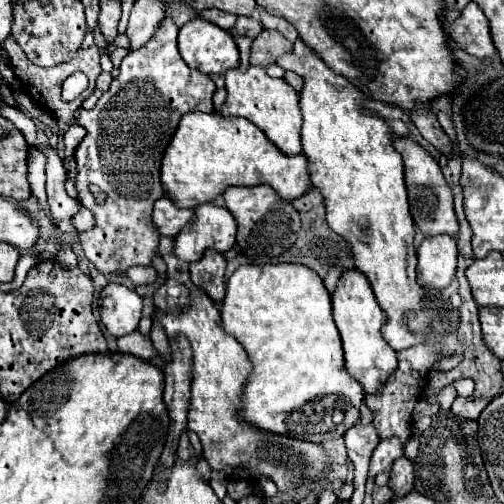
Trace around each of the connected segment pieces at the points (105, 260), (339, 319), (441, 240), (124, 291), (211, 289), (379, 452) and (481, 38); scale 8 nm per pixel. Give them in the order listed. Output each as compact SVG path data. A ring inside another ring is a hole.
M165 18L161 28L157 28L155 36L141 46L139 50L131 50L121 66L119 76L113 78L111 88L99 98L93 110L79 110L77 124L87 130L87 136L75 150L77 160L77 190L79 202L95 214L95 226L87 232L81 232L81 246L85 256L97 266L99 272L127 272L135 264L151 264L151 256L159 244L159 232L153 224L153 202L165 196L165 188L161 184L161 160L163 154L179 126L179 120L187 112L213 112L213 80L189 68L177 50L177 32L179 28L171 18ZM89 184L99 186L107 198L105 204L97 204L93 198Z
M349 270L341 276L333 294L333 318L343 340L347 372L359 384L363 384L365 394L375 394L383 386L383 380L387 380L389 374L397 370L397 352L385 342L381 334L381 328L387 322L387 314L377 304L371 284L363 272Z
M451 236L425 238L417 250L417 282L441 292L455 278L457 268L457 244Z
M107 284L101 290L101 322L113 336L125 336L137 330L143 310L143 298L121 284Z
M207 250L199 262L191 264L191 282L207 292L213 302L225 296L225 256Z
M385 438L379 442L379 446L375 448L373 456L371 456L371 466L369 466L369 474L377 476L379 472L391 470L391 464L403 456L403 442L399 438Z
M469 2L461 16L449 26L449 36L471 56L491 58L497 52L491 40L489 22L475 2Z

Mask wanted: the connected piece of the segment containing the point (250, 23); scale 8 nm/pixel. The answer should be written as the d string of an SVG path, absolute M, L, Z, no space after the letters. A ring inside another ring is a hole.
M239 16L239 18L237 18L237 24L235 24L231 30L233 30L235 34L243 34L243 36L255 38L255 36L263 30L263 26L261 26L261 22L257 22L257 20L249 18L249 16Z

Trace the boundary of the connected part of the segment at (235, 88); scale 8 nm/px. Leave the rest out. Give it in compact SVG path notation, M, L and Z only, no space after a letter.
M249 66L245 72L253 72L253 104L251 104L251 94L249 94L251 80L245 82L243 76L237 76L237 84L225 84L229 98L223 104L223 116L247 118L255 126L259 126L267 134L267 138L285 154L299 154L301 152L301 140L299 140L301 112L299 112L297 92L285 80L271 78L261 66Z

